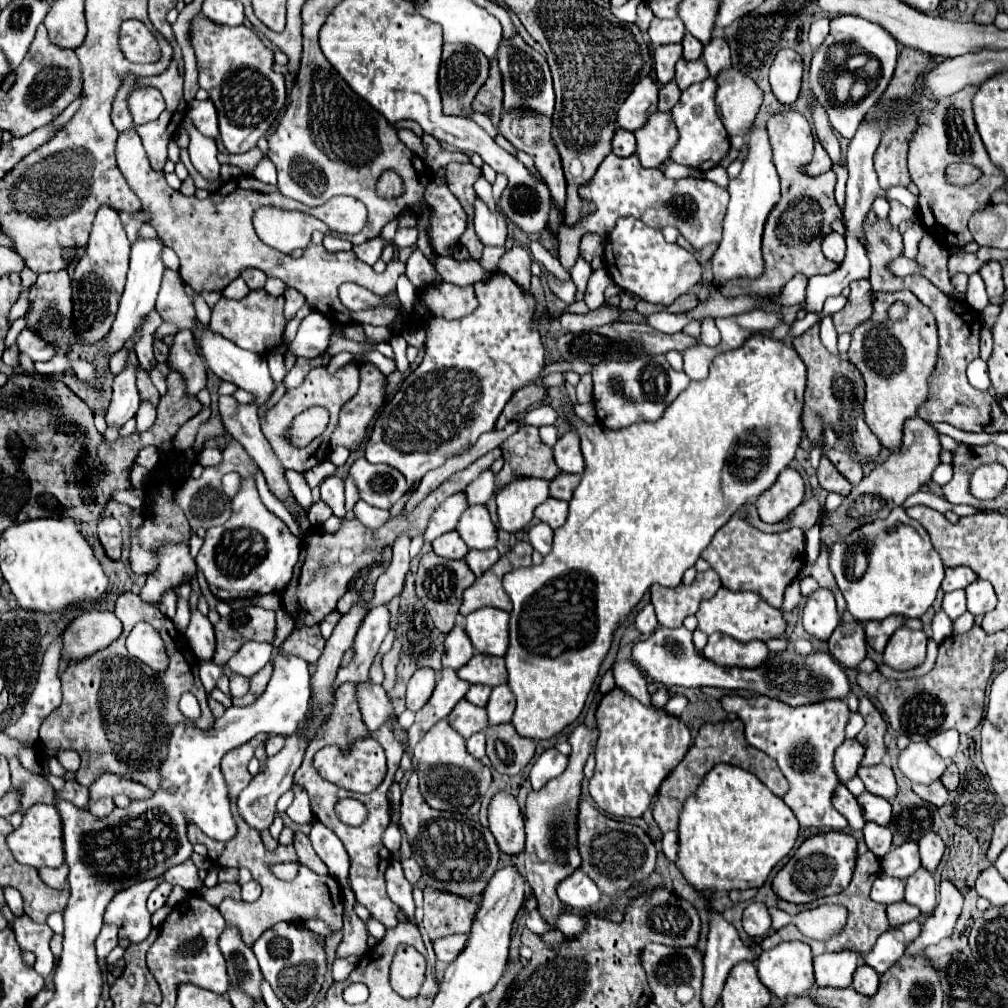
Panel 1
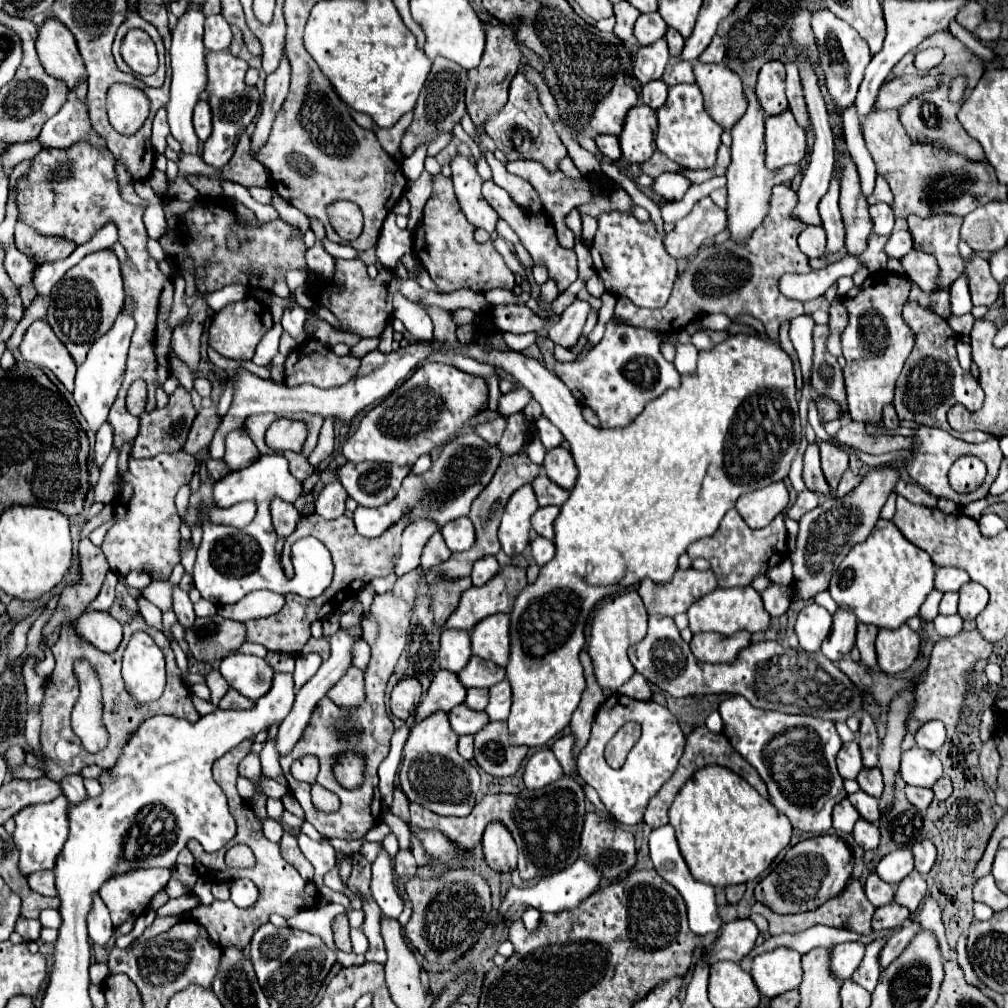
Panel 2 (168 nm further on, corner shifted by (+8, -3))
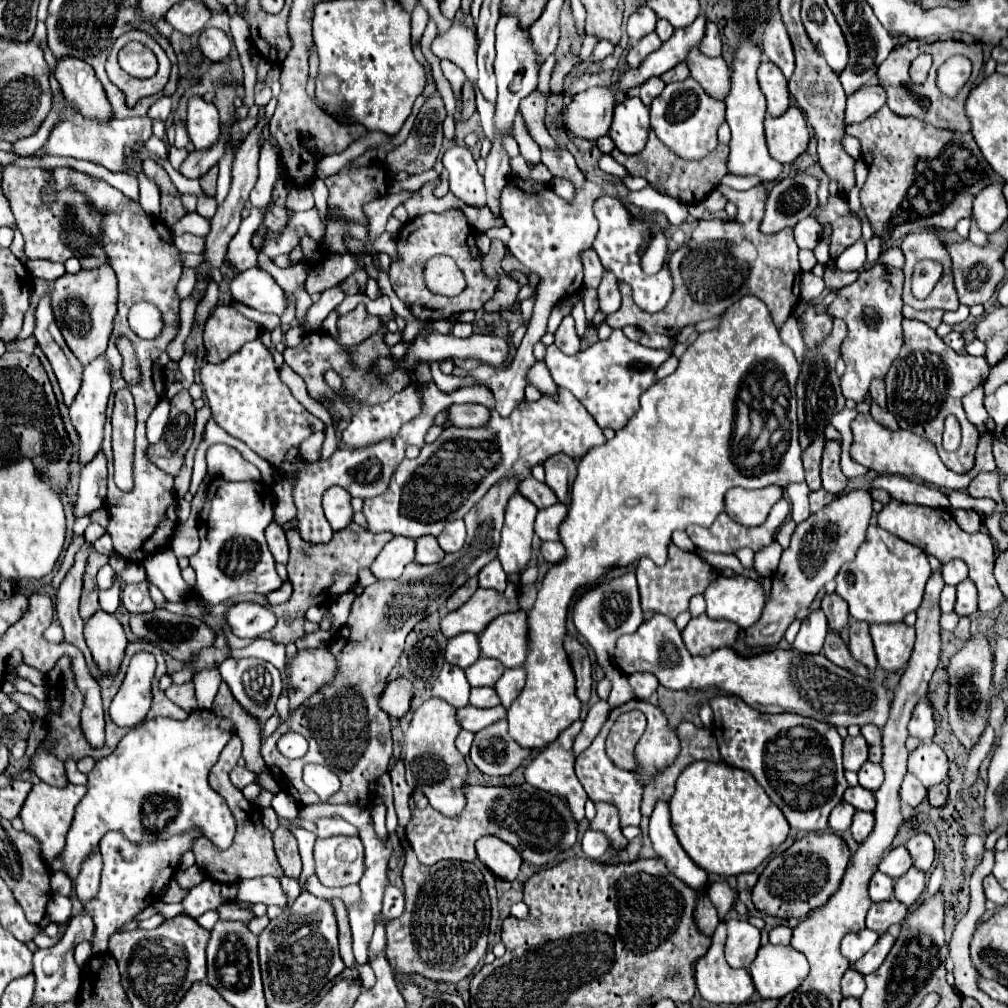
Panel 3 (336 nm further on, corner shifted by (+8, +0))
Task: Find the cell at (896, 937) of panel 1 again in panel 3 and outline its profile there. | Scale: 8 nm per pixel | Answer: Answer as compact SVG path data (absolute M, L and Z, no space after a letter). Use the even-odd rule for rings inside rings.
M846 970L844 978L842 978L842 994L860 998L864 994L864 990L866 990L864 974L860 974L858 970Z

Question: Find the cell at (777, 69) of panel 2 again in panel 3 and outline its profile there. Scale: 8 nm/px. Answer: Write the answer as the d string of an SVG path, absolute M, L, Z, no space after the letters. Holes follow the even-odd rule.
M762 62L758 68L758 82L768 100L768 114L770 116L784 114L790 106L790 94L788 80L780 72L780 68L776 68L776 64L772 62Z

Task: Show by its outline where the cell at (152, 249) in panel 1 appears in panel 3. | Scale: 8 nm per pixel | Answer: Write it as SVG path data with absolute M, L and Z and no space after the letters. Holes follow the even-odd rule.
M104 356L96 358L88 366L84 366L84 376L82 376L82 386L80 392L76 394L72 406L70 406L70 418L74 422L74 428L80 434L80 464L84 466L92 456L102 448L102 430L104 430L104 420L106 420L106 404L112 394L112 372L110 364Z

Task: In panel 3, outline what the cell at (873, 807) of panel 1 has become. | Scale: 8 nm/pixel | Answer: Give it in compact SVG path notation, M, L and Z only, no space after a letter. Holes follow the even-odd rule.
M856 786L856 788L848 788L844 792L844 800L848 804L852 804L856 810L864 810L864 812L874 812L876 808L876 800L874 800L874 794L862 786Z

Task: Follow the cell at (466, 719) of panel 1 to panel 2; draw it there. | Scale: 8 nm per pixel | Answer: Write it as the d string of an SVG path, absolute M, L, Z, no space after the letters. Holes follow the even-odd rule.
M466 705L454 707L450 713L450 725L458 735L468 735L468 733L478 733L484 725L488 725L488 715L484 711L472 711Z

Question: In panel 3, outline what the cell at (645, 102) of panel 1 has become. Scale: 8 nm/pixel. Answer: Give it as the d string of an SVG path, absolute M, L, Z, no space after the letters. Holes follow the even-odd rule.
M596 86L572 98L572 104L560 116L560 124L580 138L598 140L610 132L614 106L612 88Z

